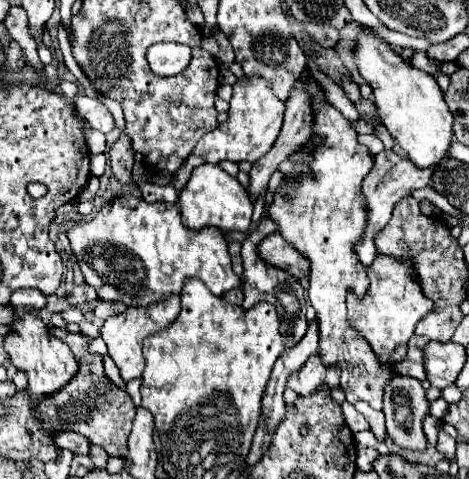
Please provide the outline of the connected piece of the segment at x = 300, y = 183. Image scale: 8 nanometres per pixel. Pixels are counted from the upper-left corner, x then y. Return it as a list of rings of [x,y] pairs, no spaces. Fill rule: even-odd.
[[[305,68],[299,82],[303,82],[313,108],[311,138],[297,148],[297,154],[311,158],[309,162],[299,160],[307,164],[309,172],[287,172],[283,176],[283,186],[269,206],[269,216],[277,222],[281,236],[297,246],[297,250],[311,262],[309,300],[319,322],[321,360],[327,362],[327,366],[341,366],[341,388],[347,394],[347,402],[355,404],[357,400],[365,400],[372,408],[382,410],[383,388],[387,384],[385,368],[379,364],[379,358],[363,334],[349,324],[345,308],[345,294],[349,288],[355,294],[365,294],[369,286],[367,268],[359,262],[353,248],[361,242],[365,234],[363,230],[367,228],[363,178],[375,166],[375,156],[357,142],[357,132],[353,130],[351,122],[327,100],[325,90],[313,78],[313,72],[309,68]],[[315,138],[321,138],[321,142],[311,152],[307,152],[307,144]]]

